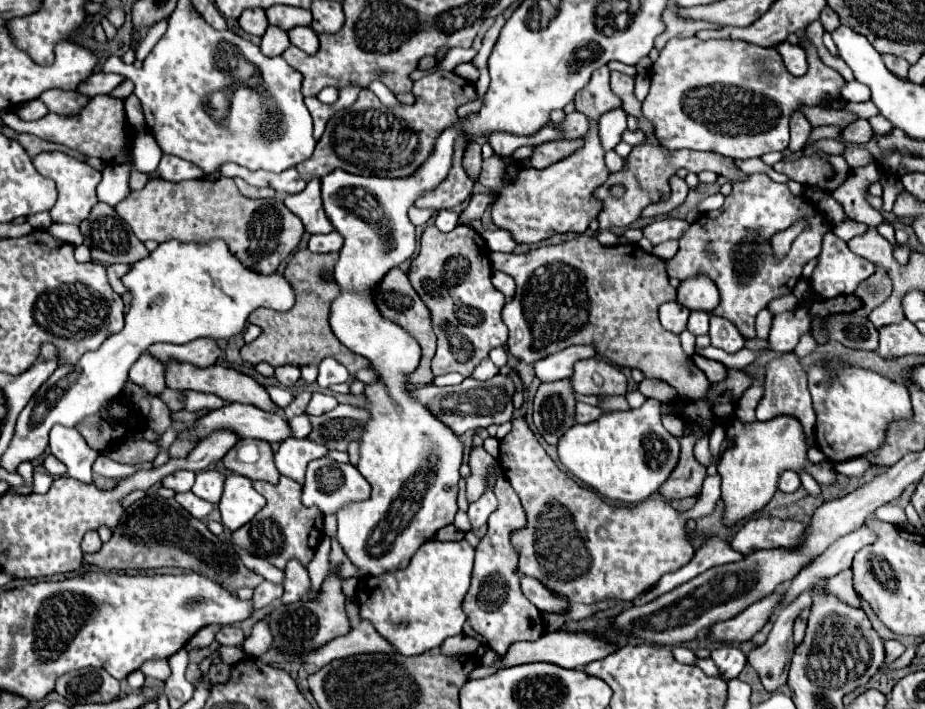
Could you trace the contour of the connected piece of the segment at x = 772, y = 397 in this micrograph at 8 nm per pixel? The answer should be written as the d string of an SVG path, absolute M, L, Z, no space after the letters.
M795 352L779 354L765 368L763 398L759 400L759 406L757 406L757 420L769 420L769 418L781 416L781 414L791 414L791 416L799 418L801 424L805 426L805 434L807 434L809 442L811 444L815 442L815 438L813 438L815 412L813 412L811 396L809 396L809 388L807 388L807 372L803 370L803 366L801 366L801 362L799 362Z

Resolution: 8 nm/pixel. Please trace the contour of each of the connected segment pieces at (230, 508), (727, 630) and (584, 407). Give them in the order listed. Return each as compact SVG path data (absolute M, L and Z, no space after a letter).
M237 474L227 476L223 498L219 502L223 526L237 530L247 524L263 506L265 498L253 488L253 482L249 478Z
M781 590L771 594L769 598L763 598L761 602L755 602L753 606L749 606L735 618L713 624L713 630L709 630L707 640L731 642L731 644L751 640L755 636L755 632L759 632L763 628L763 624L771 618L773 610L779 606L779 600L781 600Z
M579 402L579 404L577 404L577 412L575 412L575 420L581 422L581 424L587 424L587 422L597 420L601 414L603 414L603 412L601 412L597 406L589 406L589 404Z

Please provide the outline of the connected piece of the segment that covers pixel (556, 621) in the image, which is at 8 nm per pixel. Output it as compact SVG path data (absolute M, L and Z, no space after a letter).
M541 614L541 616L543 616L543 622L545 622L549 632L557 632L565 626L565 618L559 614Z

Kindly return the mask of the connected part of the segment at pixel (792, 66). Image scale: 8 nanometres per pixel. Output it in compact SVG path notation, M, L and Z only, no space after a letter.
M781 42L781 46L773 46L773 48L781 54L787 70L793 76L803 76L807 72L807 60L805 60L805 52L803 52L801 46L793 46L789 42Z

